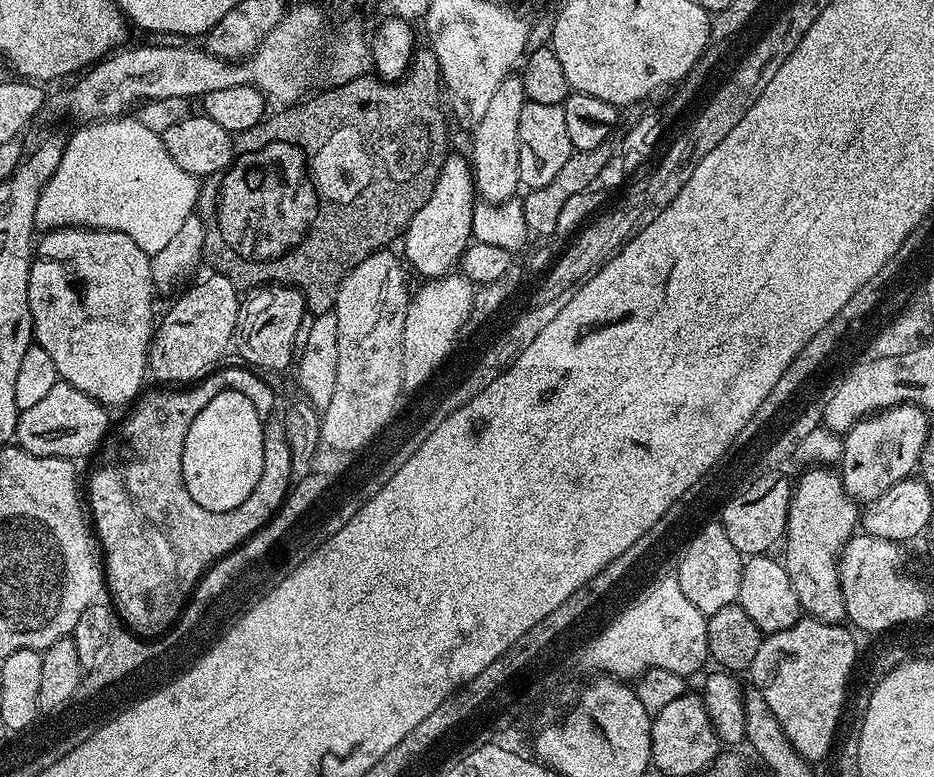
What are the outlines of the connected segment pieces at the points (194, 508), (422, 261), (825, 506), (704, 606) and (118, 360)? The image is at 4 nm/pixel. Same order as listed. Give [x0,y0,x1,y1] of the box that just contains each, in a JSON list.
[[122,370,291,588],[402,154,478,278],[782,466,862,624],[674,523,745,616],[28,226,154,410]]

